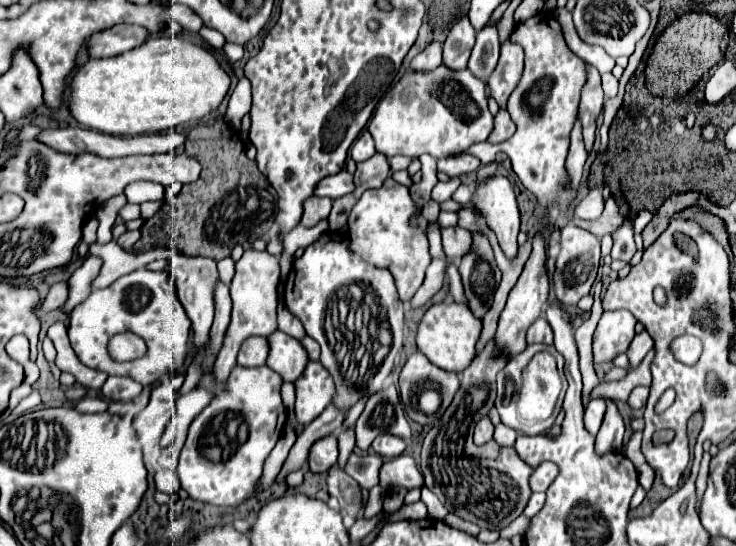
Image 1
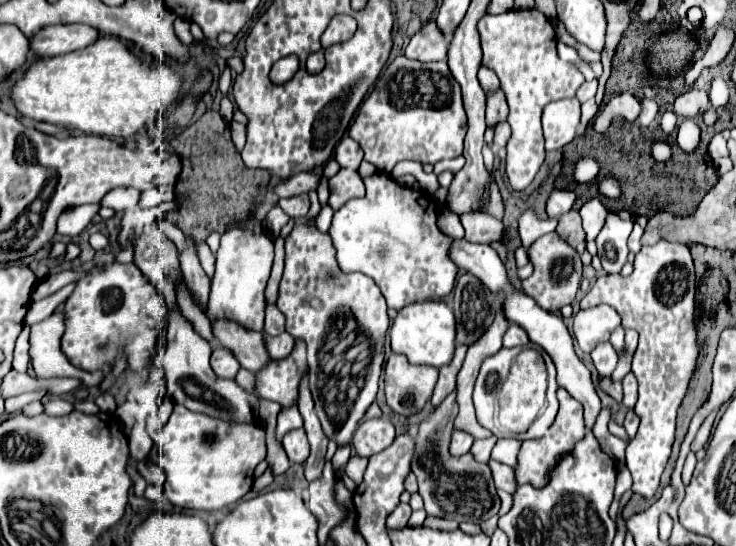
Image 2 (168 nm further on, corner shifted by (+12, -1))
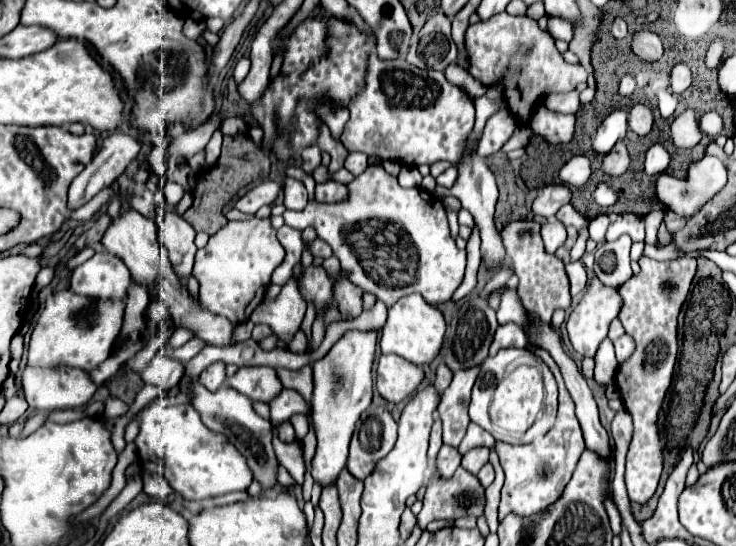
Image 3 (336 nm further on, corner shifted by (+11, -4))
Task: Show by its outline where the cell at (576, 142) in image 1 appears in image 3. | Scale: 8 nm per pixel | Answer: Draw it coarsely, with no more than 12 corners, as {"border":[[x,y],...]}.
{"border":[[559,221],[541,225],[545,249],[555,253],[567,239]]}

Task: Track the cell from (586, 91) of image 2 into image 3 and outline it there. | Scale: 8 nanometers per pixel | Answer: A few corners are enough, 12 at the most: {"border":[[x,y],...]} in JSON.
{"border":[[579,91],[555,93],[543,101],[549,109],[577,113]]}

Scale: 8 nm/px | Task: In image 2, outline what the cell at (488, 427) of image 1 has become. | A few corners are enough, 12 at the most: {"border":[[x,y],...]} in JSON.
{"border":[[454,432],[450,454],[462,456],[470,450],[474,438]]}

